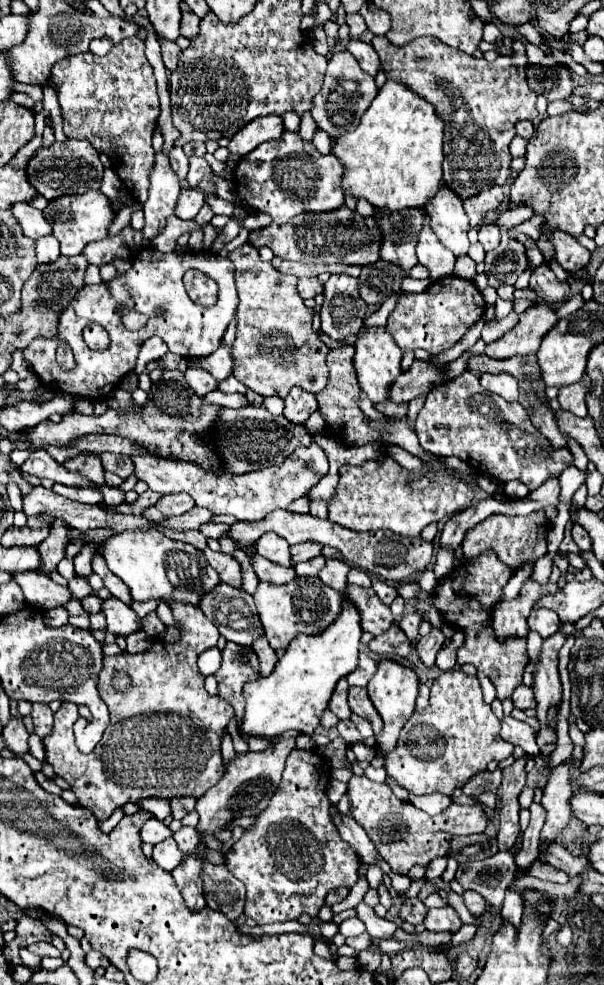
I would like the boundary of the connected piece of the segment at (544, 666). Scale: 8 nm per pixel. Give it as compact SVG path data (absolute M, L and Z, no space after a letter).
M561 632L543 640L541 654L533 666L533 690L537 700L537 720L541 726L547 724L547 710L551 704L561 702L561 678L557 672L557 654L563 646L565 636Z

